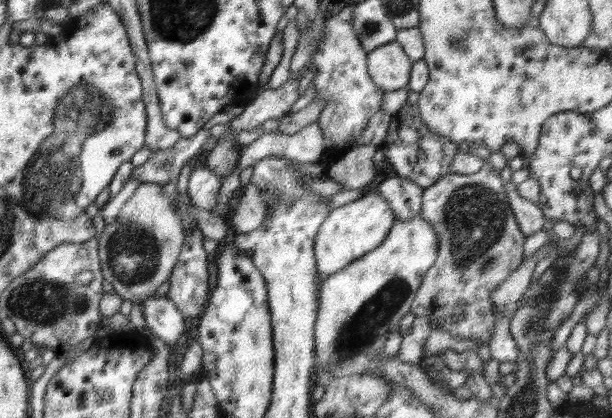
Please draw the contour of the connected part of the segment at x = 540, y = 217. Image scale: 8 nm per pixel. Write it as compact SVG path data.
M507 182L507 184L503 184L503 187L505 187L507 199L509 199L509 205L513 209L513 215L517 219L519 230L526 237L542 230L546 218L538 203L521 198L517 192L517 184L513 182Z

